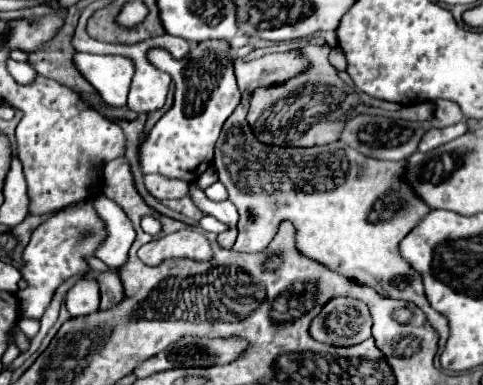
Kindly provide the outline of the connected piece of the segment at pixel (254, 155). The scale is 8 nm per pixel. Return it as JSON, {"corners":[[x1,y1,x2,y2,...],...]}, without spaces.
{"corners":[[268,56,248,62,236,60,234,70,242,102,224,122,214,154,218,180,226,186,228,200,240,214,234,250,262,252,274,238,278,224,290,220,298,230,296,240,302,254,322,262,334,272,372,286,382,296,412,300,422,308,439,335,434,365,441,367,439,358,448,340,448,320,432,310,424,296,420,274,398,252,400,240,432,210,408,188,404,180,404,160,372,160,360,156,360,152,340,140,312,148,282,148,258,142,252,128,248,128,246,114,256,84,268,84]]}

